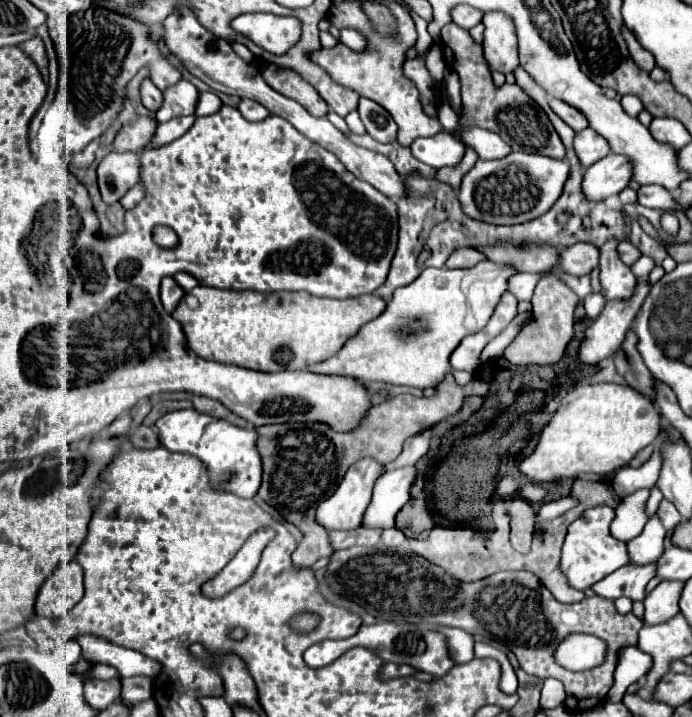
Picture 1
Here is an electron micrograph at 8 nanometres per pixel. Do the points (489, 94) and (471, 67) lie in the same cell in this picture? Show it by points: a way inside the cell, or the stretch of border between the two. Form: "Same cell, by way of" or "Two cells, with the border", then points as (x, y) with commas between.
Same cell, by way of (487, 90)

